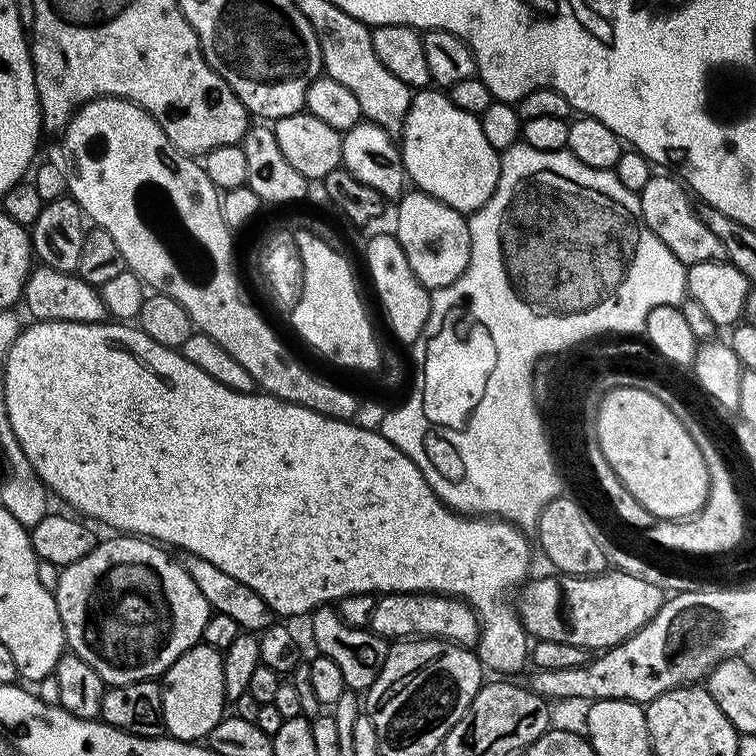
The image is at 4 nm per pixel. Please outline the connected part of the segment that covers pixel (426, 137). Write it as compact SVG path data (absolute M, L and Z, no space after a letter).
M440 90L417 91L406 114L402 139L402 163L407 179L411 183L413 180L416 183L413 185L427 196L433 196L438 202L450 206L456 212L471 214L477 212L494 194L500 177L501 153L497 152L494 146L490 146L490 142L486 142L480 118L466 110L458 110L451 95Z

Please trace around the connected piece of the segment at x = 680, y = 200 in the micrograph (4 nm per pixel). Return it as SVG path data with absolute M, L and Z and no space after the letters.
M649 175L643 186L638 189L638 196L640 196L638 207L646 226L650 226L650 230L654 230L654 234L658 234L658 238L662 238L662 242L666 242L670 254L674 254L674 258L678 258L686 266L711 260L727 261L726 246L722 246L722 242L718 242L714 230L710 230L710 226L706 226L706 222L702 222L697 205L695 203L692 205L693 197L690 195L689 189L675 175L664 175L668 176Z

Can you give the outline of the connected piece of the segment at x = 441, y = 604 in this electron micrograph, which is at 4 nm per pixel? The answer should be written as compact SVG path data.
M389 592L376 601L367 627L387 642L409 638L450 640L474 648L480 640L481 626L475 612L454 596L434 592Z

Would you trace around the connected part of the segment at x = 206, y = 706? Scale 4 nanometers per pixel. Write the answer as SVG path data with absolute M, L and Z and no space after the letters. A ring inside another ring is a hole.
M203 642L195 644L168 667L162 677L162 714L167 735L173 740L203 741L226 714L222 666L224 657Z

